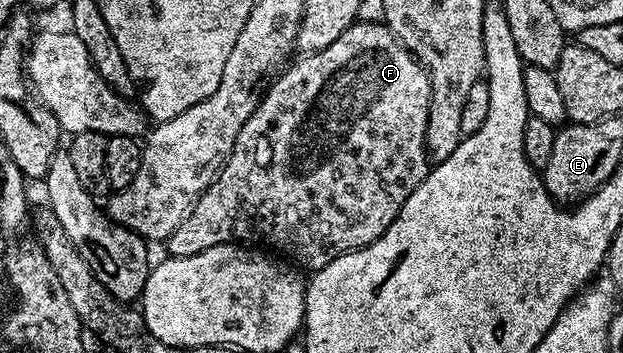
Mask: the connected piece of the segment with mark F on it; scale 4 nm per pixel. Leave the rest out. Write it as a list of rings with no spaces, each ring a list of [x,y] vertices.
[[[355,22],[351,28],[344,30],[344,34],[340,34],[340,38],[332,42],[332,46],[324,46],[324,50],[311,52],[298,58],[302,60],[296,61],[295,59],[273,81],[275,84],[270,89],[269,87],[265,89],[256,110],[248,118],[248,122],[244,122],[234,143],[232,154],[226,159],[225,166],[218,171],[216,179],[206,187],[202,197],[192,206],[184,222],[180,222],[180,226],[176,226],[176,230],[172,230],[172,234],[164,241],[164,248],[167,248],[170,256],[191,256],[221,244],[266,240],[268,247],[275,248],[276,251],[283,252],[286,256],[291,256],[295,260],[293,263],[299,269],[317,270],[328,266],[328,262],[344,254],[355,252],[358,248],[376,242],[388,230],[388,226],[398,217],[404,202],[412,194],[412,190],[420,186],[420,182],[432,167],[426,154],[426,127],[430,113],[430,75],[427,74],[419,60],[408,49],[402,47],[402,43],[390,33],[385,23],[362,23]]]

